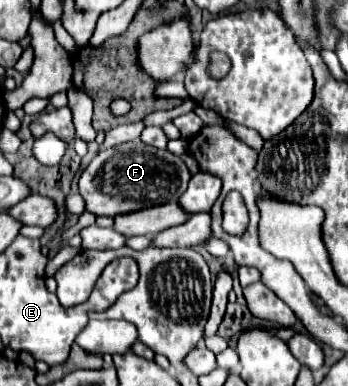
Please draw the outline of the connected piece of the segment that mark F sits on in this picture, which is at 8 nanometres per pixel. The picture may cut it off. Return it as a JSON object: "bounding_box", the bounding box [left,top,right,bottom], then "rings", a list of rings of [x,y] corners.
{"bounding_box":[79,143,191,217],"rings":[[[125,143],[121,147],[101,151],[87,165],[79,177],[79,195],[85,201],[85,211],[115,217],[143,207],[177,201],[187,189],[189,179],[191,175],[181,157],[143,143]]]}

